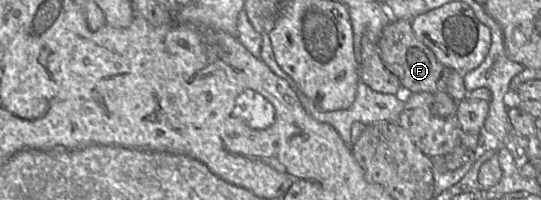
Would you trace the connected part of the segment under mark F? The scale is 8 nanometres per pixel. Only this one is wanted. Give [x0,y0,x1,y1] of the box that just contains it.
[377,19,452,94]

